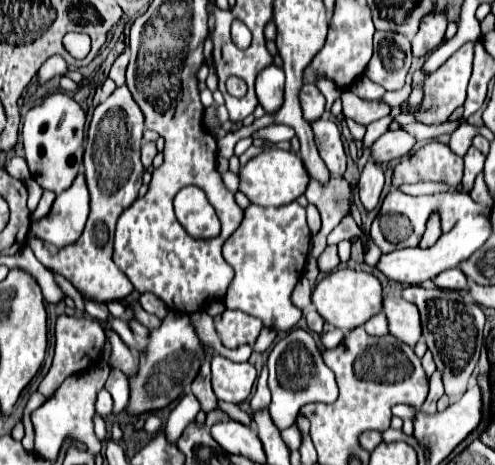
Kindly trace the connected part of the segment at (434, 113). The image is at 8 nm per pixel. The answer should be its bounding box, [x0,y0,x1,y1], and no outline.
[399,43,473,125]

